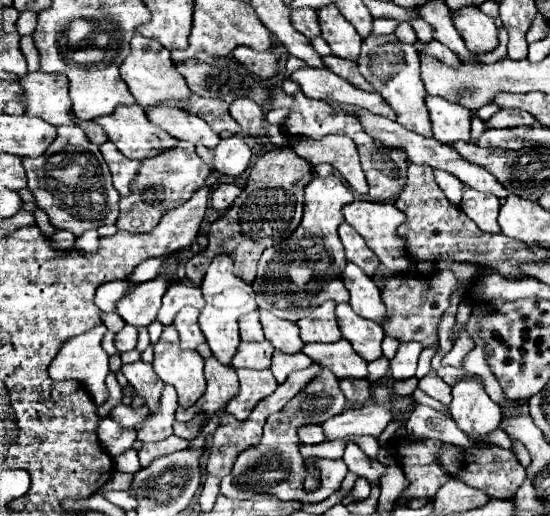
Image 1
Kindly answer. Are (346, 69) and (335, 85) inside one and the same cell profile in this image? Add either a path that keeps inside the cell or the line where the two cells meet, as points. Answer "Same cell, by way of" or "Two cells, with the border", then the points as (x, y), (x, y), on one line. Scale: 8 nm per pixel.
Two cells, with the border (324, 65), (331, 72), (335, 72), (337, 76), (347, 80), (355, 88), (360, 88), (367, 92), (376, 92)

